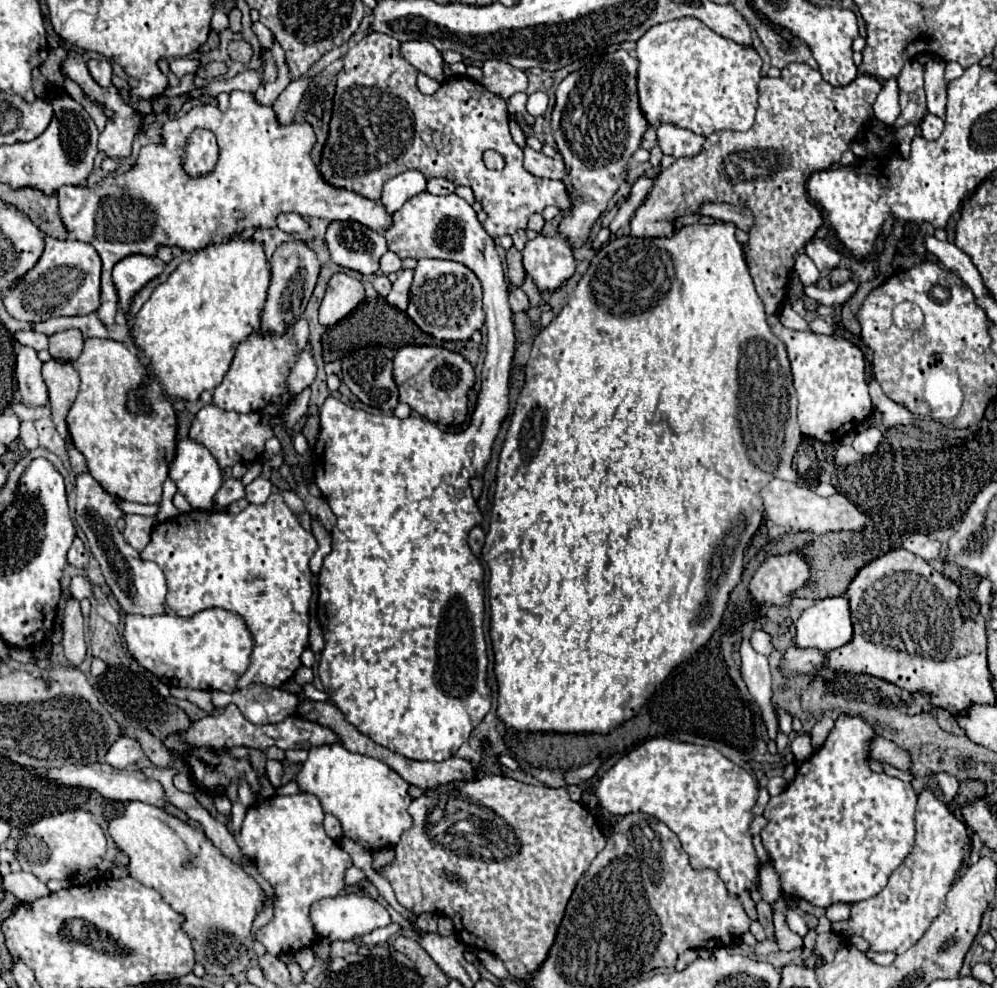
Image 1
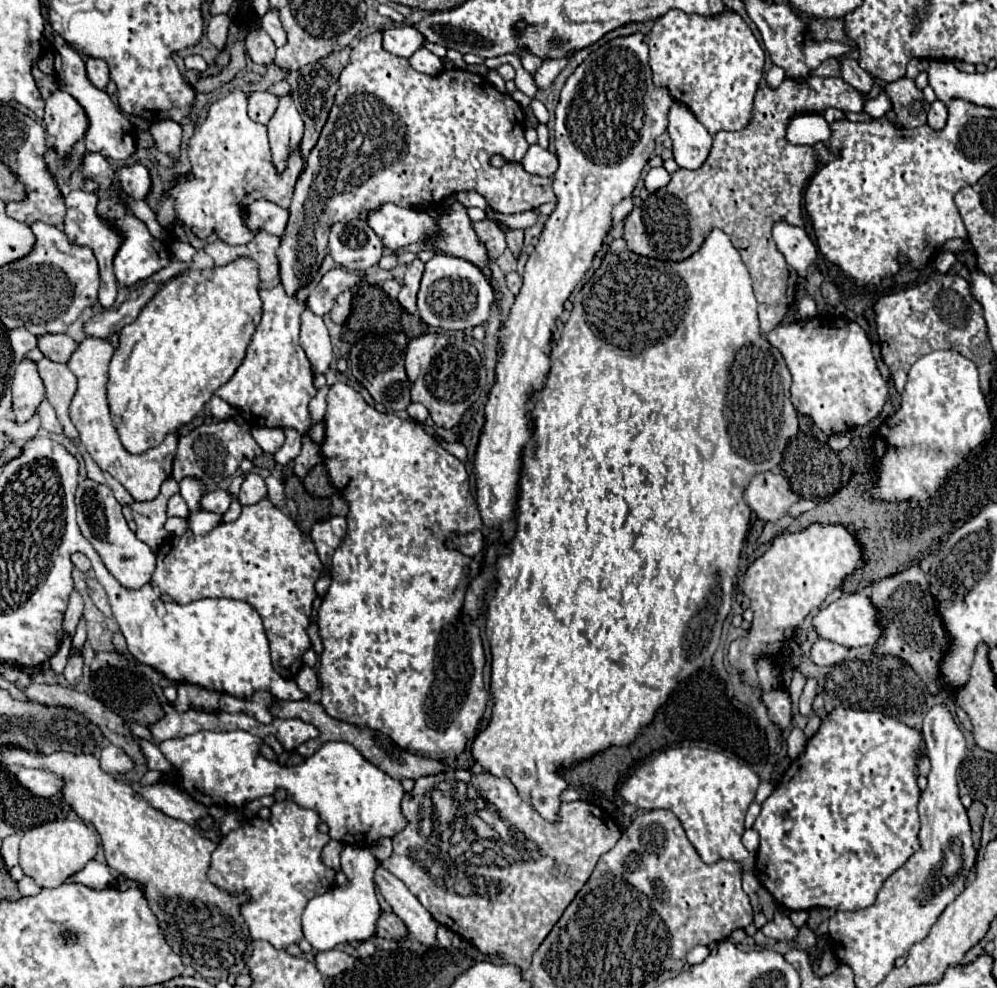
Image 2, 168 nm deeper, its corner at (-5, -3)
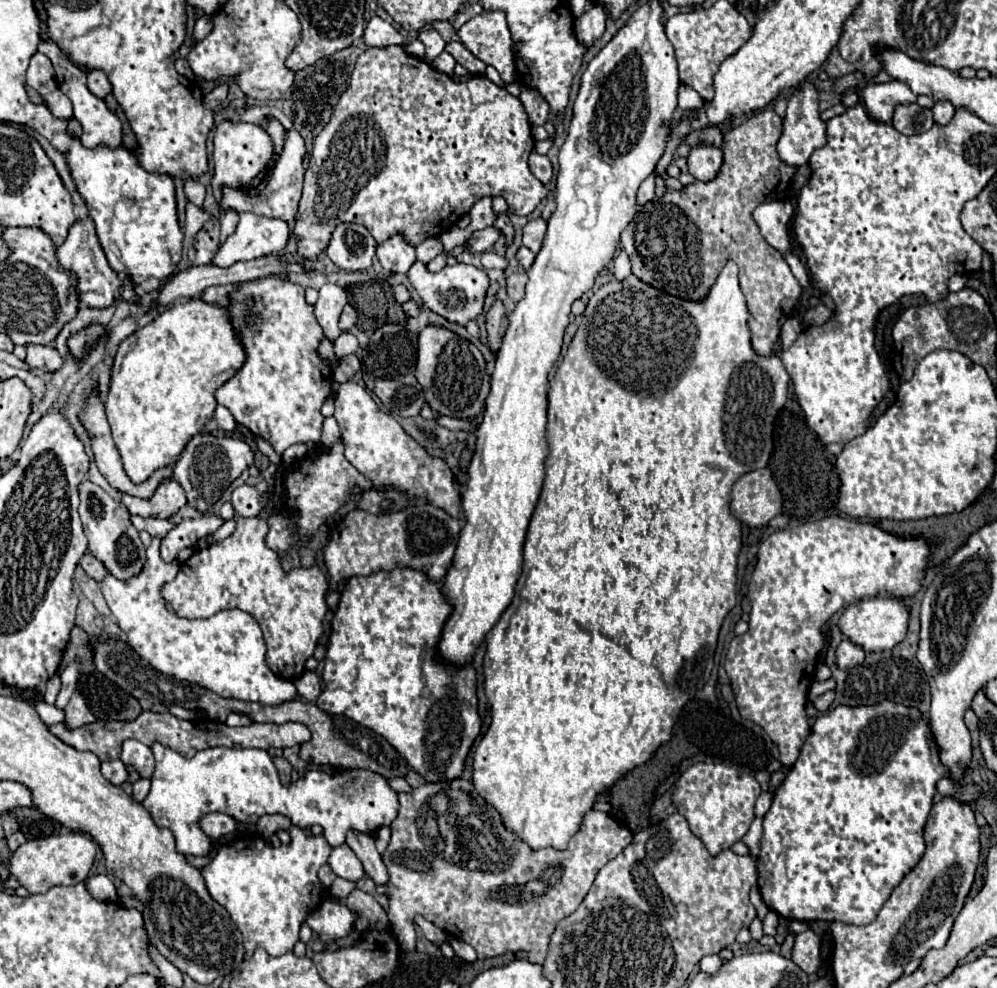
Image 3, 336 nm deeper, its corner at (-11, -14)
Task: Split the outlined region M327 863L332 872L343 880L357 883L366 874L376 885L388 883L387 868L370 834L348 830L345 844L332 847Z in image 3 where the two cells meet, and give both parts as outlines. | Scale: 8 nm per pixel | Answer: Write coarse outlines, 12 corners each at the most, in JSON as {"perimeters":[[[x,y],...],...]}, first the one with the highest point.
{"perimeters":[[[348,830],[345,843],[376,885],[388,871],[373,835]],[[348,844],[332,847],[327,863],[343,880],[365,876],[360,859]]]}

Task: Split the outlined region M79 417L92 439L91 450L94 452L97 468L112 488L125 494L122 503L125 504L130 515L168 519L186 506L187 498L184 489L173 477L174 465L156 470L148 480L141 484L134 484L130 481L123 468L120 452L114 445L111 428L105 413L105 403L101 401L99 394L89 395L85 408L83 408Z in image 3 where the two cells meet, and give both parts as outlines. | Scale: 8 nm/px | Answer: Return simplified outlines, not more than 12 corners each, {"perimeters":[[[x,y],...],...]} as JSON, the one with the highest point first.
{"perimeters":[[[99,394],[89,395],[79,417],[91,450],[112,488],[148,499],[174,465],[156,470],[141,484],[130,481],[114,445]],[[171,477],[151,498],[125,494],[130,515],[168,519],[186,506],[182,485]]]}

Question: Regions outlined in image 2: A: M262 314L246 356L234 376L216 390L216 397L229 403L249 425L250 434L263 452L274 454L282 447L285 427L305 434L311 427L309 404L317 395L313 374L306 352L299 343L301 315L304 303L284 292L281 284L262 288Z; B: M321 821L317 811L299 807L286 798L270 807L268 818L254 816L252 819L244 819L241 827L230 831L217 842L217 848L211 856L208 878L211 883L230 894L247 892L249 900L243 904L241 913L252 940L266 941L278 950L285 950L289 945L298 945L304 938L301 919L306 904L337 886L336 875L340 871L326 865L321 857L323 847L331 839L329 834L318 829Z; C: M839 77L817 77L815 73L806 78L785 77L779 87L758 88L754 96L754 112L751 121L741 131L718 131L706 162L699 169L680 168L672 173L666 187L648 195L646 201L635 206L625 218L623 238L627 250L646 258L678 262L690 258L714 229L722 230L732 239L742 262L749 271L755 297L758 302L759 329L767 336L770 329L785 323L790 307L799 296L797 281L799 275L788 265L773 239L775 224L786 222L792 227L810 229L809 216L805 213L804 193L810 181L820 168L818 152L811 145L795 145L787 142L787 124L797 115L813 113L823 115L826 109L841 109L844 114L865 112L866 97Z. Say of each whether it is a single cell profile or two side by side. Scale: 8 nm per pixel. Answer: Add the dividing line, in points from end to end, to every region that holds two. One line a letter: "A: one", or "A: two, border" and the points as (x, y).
A: two, border (249, 427), (257, 425), (278, 426), (282, 428)
B: one
C: one

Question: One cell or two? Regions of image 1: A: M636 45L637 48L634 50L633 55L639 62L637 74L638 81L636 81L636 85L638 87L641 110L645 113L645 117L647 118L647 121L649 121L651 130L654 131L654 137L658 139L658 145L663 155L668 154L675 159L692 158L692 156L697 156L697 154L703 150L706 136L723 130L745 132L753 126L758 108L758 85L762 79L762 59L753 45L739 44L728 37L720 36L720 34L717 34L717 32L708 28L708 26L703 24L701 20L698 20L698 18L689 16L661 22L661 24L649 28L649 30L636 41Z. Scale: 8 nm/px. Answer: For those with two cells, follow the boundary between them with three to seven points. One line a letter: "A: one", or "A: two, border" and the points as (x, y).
A: two, border (653, 130), (660, 123), (672, 122), (705, 136)

